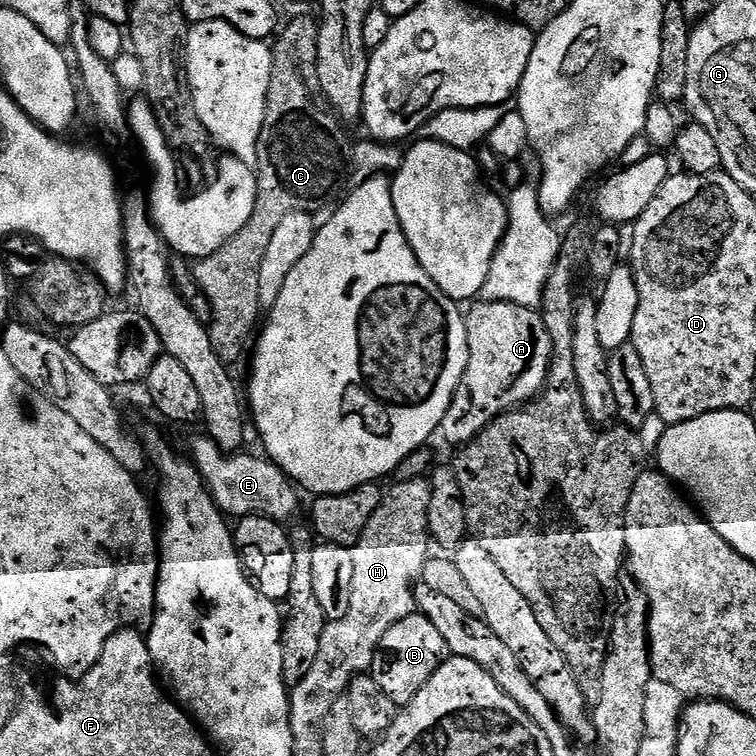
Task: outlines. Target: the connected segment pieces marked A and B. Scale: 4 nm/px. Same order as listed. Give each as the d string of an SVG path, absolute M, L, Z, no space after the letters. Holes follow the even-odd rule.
M497 300L476 302L469 308L472 309L467 309L464 318L468 339L466 370L438 429L445 442L455 446L469 444L494 417L501 416L521 401L527 402L539 396L544 391L552 365L550 334L537 309ZM519 376L521 397L516 392L508 392Z
M413 614L402 618L402 622L394 622L394 626L390 626L386 634L382 634L382 642L376 647L370 674L378 682L378 686L382 686L382 690L386 690L390 698L394 698L397 706L403 706L416 697L418 690L422 690L426 682L430 682L445 659L444 639L442 634L438 634L434 622L430 622L430 618L425 616Z

